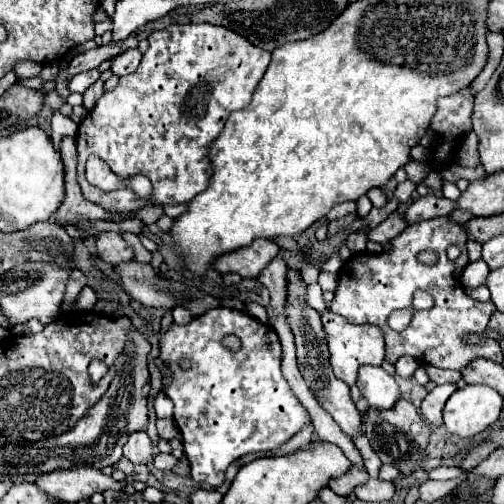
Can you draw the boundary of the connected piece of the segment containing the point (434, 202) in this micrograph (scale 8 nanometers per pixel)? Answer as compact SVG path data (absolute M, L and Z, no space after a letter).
M431 193L431 195L419 197L417 201L413 201L411 207L407 209L405 217L407 217L407 223L417 223L417 221L449 215L449 213L455 211L455 207L457 207L455 201L449 201L445 197L439 197L439 195Z

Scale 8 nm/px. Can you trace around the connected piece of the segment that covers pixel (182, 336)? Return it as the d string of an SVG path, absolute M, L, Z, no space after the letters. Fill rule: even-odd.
M215 307L215 309L205 311L201 317L193 317L193 321L187 323L187 325L177 325L177 323L173 323L165 333L159 333L159 357L161 357L163 365L167 367L167 371L169 371L169 377L163 375L163 391L165 391L165 393L171 397L171 401L175 403L175 415L173 415L173 419L175 419L175 425L177 425L179 433L181 433L183 449L185 449L185 455L187 455L189 465L191 465L191 479L197 481L197 483L201 481L201 483L207 483L207 485L211 485L213 489L217 489L217 487L225 481L225 471L227 471L227 467L229 467L233 461L237 461L241 455L253 453L253 451L275 451L275 449L279 449L281 445L285 445L293 435L297 435L305 425L311 423L311 417L309 417L307 409L305 409L305 407L301 405L301 401L293 395L293 391L289 389L289 383L285 381L285 377L283 377L283 373L281 373L281 341L279 341L279 335L275 333L275 329L273 329L271 325L265 325L265 323L253 319L251 315L247 315L247 313L243 313L243 311L233 311L233 309L227 309L227 307ZM227 335L235 335L235 337L241 341L241 349L237 349L237 351L227 349L227 347L223 345L223 339L225 339ZM183 357L191 359L191 363L193 363L191 369L187 369L187 371L183 371L183 369L179 367L179 359L183 359Z

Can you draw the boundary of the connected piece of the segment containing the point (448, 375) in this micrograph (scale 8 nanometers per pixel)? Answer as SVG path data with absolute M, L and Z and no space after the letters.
M427 367L427 373L429 373L429 379L437 385L441 383L457 383L461 379L461 373L459 371L445 371L445 369L439 369L439 367Z

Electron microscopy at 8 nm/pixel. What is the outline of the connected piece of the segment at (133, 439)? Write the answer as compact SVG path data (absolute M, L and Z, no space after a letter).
M137 431L137 433L131 433L125 447L123 447L123 455L139 465L139 463L149 463L151 457L153 457L153 443L151 439L147 437L145 431Z

